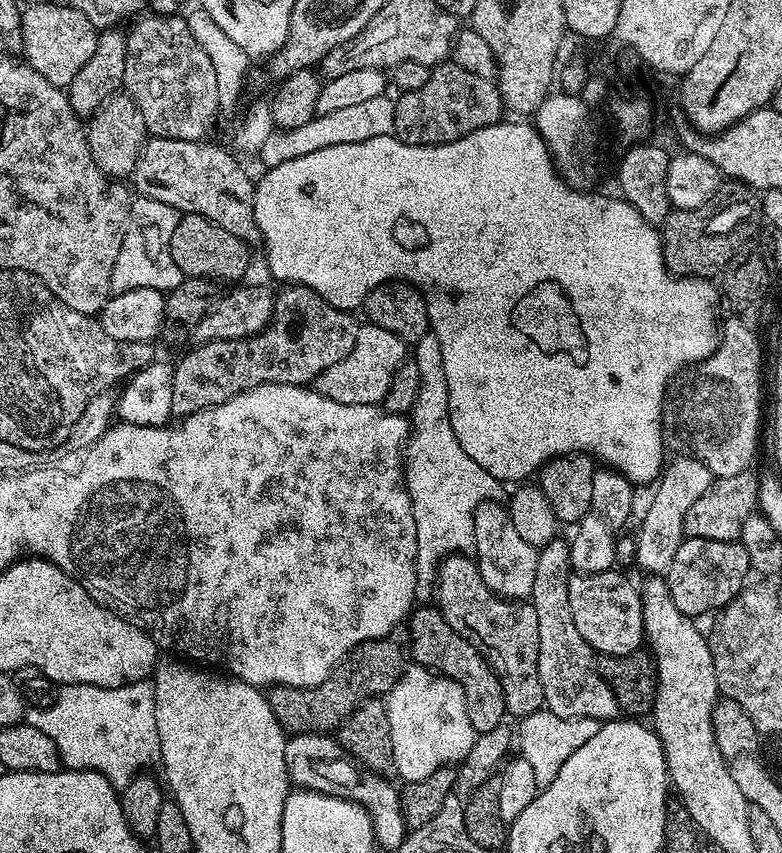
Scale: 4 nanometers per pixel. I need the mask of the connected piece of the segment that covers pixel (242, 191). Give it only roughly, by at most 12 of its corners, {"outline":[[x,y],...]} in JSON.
{"outline":[[148,138],[139,195],[259,239],[253,177],[227,147]]}

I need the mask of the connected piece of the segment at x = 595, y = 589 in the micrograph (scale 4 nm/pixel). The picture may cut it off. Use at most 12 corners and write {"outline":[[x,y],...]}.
{"outline":[[618,571],[568,579],[578,634],[601,656],[645,643],[641,589]]}

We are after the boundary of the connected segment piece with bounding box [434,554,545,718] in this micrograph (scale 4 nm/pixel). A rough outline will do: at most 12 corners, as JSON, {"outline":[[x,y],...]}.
{"outline":[[471,555],[440,561],[435,607],[485,656],[509,717],[545,707],[538,614]]}

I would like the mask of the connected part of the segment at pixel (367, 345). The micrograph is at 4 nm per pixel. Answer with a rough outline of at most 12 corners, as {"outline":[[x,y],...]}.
{"outline":[[361,323],[354,350],[316,376],[314,391],[379,405],[406,362],[406,342]]}

